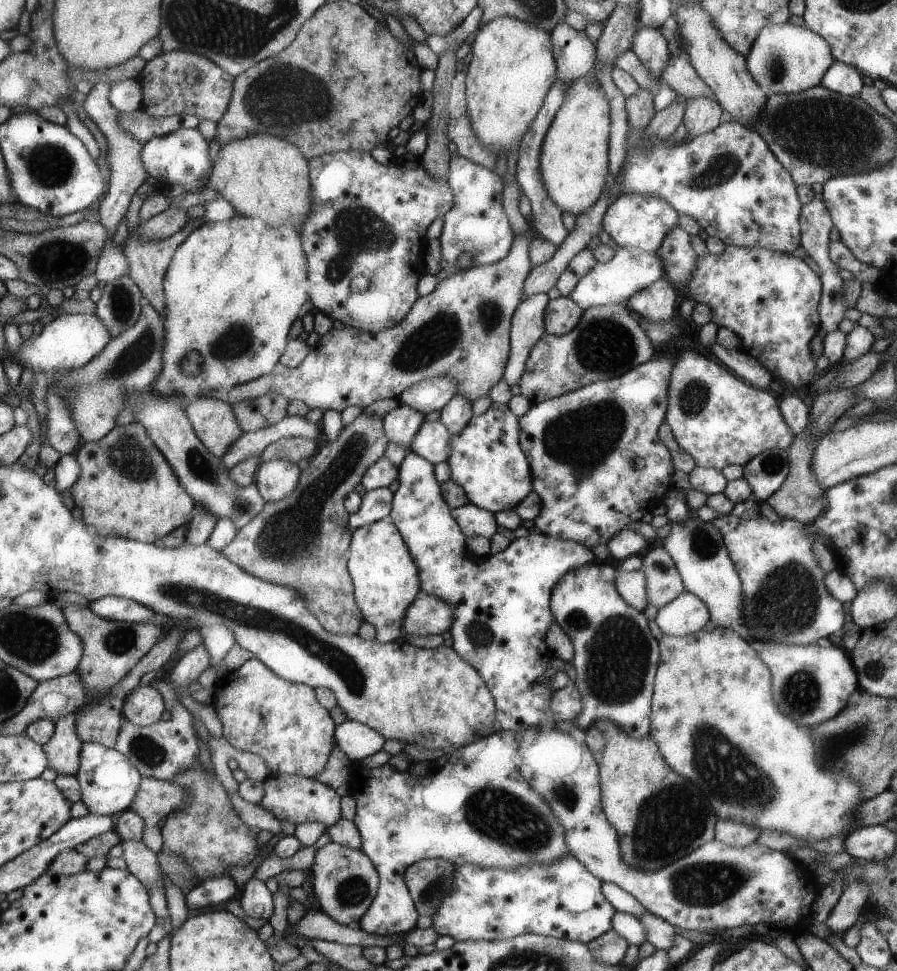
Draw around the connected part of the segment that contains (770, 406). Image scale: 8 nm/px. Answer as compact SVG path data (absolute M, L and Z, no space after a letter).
M683 349L674 356L674 366L670 370L667 394L669 404L666 406L665 421L669 425L679 448L687 451L694 458L697 467L712 468L720 471L727 465L742 467L756 454L767 449L787 449L794 438L794 433L787 426L782 414L779 414L777 400L765 392L751 386L745 381L729 374L721 364L701 356L697 352Z

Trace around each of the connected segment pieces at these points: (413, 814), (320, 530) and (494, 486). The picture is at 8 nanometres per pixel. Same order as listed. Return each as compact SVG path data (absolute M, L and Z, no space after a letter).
M497 728L497 731L471 742L469 745L463 745L461 748L453 750L446 758L442 767L435 767L435 770L427 775L420 777L411 776L407 771L396 771L394 767L385 763L380 767L368 769L361 763L355 763L351 773L351 791L350 794L356 804L356 813L354 814L354 824L358 828L361 844L360 849L365 853L367 858L374 863L378 871L378 890L375 893L374 900L371 901L370 908L363 913L359 928L367 934L385 936L385 934L404 934L408 930L415 927L415 920L418 916L416 913L414 902L412 901L410 891L404 882L404 874L408 867L414 862L423 859L443 859L452 862L455 866L465 863L471 863L480 867L501 867L505 870L513 870L518 867L533 867L553 865L554 862L561 861L569 852L563 841L564 828L556 821L555 815L552 813L550 806L546 800L523 778L517 765L517 750L524 742L522 735L512 733L511 731L503 731Z
M362 410L351 423L339 429L334 440L327 441L315 456L309 458L308 466L300 471L295 488L287 496L264 502L261 512L237 530L234 537L219 550L247 574L294 589L306 603L307 610L332 635L357 635L357 629L364 623L362 611L355 602L352 578L346 567L351 530L345 498L361 482L366 470L382 456L388 442L383 422L383 417Z
M492 403L480 415L471 415L463 428L450 438L450 451L445 460L449 476L462 486L468 502L482 508L492 515L500 510L513 509L514 506L532 490L530 463L518 441L518 416L506 404Z

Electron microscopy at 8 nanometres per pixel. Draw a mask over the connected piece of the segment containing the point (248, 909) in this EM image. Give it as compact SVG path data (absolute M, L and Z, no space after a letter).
M255 877L247 879L241 892L238 892L237 899L240 902L243 912L249 918L258 918L268 920L272 915L274 904L272 903L272 894L265 887L265 883Z

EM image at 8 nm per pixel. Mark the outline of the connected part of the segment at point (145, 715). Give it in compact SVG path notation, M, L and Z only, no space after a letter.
M148 684L131 689L130 694L126 696L123 712L125 720L144 727L159 721L163 710L163 700L159 692Z

